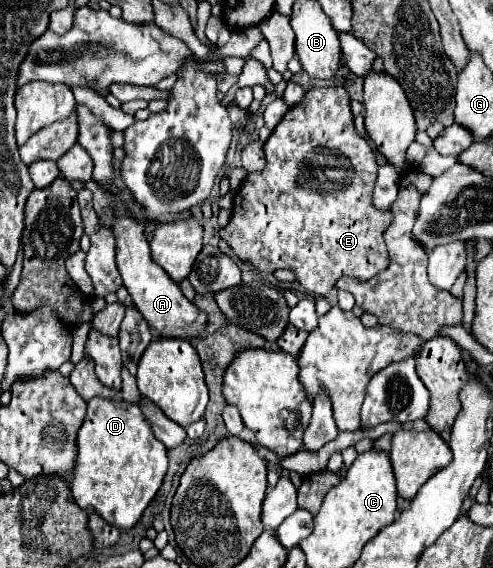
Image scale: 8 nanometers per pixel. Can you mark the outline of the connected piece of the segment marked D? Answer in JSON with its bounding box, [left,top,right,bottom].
[71,398,168,530]

